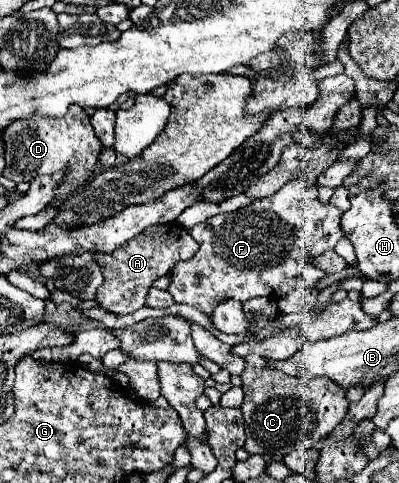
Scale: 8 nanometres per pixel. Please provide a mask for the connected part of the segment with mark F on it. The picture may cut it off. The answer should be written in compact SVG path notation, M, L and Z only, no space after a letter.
M291 180L281 190L269 198L255 200L235 212L225 212L207 218L205 222L193 226L189 232L197 240L199 250L193 258L177 262L171 270L171 284L167 292L179 304L189 304L199 308L203 314L211 316L213 308L223 300L247 302L255 296L279 298L279 294L291 292L295 286L311 286L315 276L307 276L311 270L311 258L317 258L325 250L333 250L337 240L343 236L339 226L341 214L331 204L321 204L317 198L317 186L307 180Z

